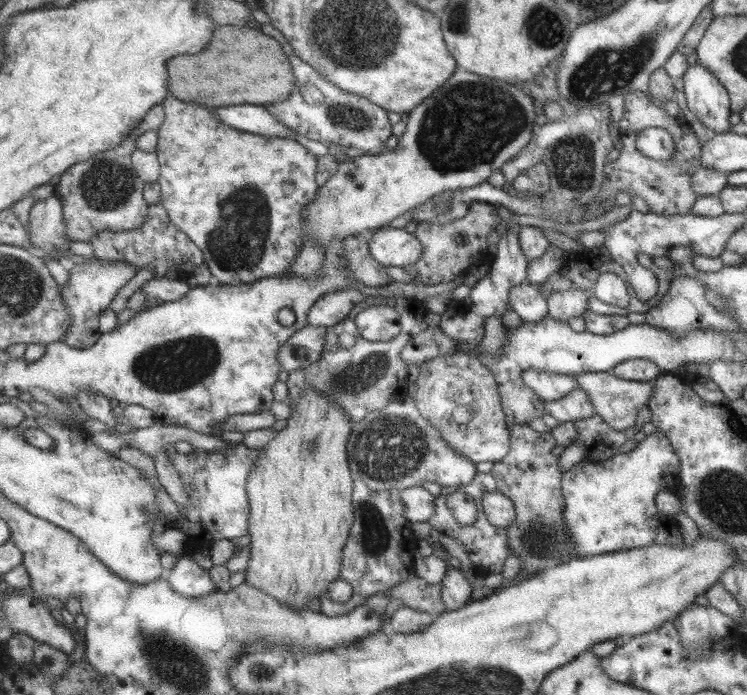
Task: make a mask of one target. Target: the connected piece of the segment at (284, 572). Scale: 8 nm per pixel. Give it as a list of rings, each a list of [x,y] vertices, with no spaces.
[[[312,385],[306,387],[302,399],[299,404],[295,404],[295,412],[290,420],[288,420],[287,427],[278,432],[275,438],[268,444],[266,453],[260,457],[260,462],[255,466],[249,480],[249,493],[251,496],[252,516],[251,516],[251,557],[249,566],[246,572],[246,580],[248,583],[266,590],[270,595],[275,596],[284,605],[296,610],[308,610],[311,600],[316,597],[322,598],[322,595],[328,595],[330,584],[334,580],[342,578],[344,568],[345,550],[348,541],[351,538],[352,529],[357,519],[355,500],[353,494],[355,493],[355,475],[352,472],[351,456],[348,450],[350,438],[354,434],[354,419],[344,408],[341,408],[336,402],[332,402],[330,397],[322,395],[318,389],[314,389]]]

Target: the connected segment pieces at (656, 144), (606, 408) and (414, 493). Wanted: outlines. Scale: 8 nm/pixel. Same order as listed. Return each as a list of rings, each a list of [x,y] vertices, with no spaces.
[[[648,128],[639,133],[637,148],[648,159],[668,163],[675,154],[675,143],[671,135],[662,128]]]
[[[609,371],[580,373],[575,378],[578,387],[588,394],[595,414],[600,415],[612,428],[619,431],[634,426],[638,412],[644,406],[650,406],[650,400],[653,400],[655,385],[652,386],[652,382],[649,380],[644,382],[624,380]]]
[[[422,485],[402,489],[400,500],[403,520],[409,524],[429,521],[435,513],[435,496]]]

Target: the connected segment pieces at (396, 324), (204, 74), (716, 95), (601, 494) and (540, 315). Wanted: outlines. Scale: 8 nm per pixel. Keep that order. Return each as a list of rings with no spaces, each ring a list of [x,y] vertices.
[[[382,302],[362,309],[356,318],[358,328],[363,337],[372,342],[390,342],[394,340],[401,330],[401,313],[390,304]]]
[[[220,26],[214,48],[210,46],[202,54],[184,54],[172,60],[170,76],[174,96],[214,107],[284,102],[298,86],[295,66],[284,46],[260,29],[240,26]]]
[[[692,64],[682,74],[684,103],[711,134],[731,128],[730,97],[726,87],[702,64]]]
[[[662,431],[647,435],[638,445],[627,453],[618,453],[604,461],[575,464],[562,474],[562,495],[564,495],[564,523],[570,535],[570,551],[572,555],[588,556],[618,552],[632,548],[642,548],[650,544],[669,543],[684,547],[680,533],[680,522],[668,515],[668,529],[662,532],[658,528],[660,514],[655,496],[660,491],[673,490],[680,485],[680,457],[674,453],[674,447]]]
[[[530,282],[512,286],[508,297],[512,310],[523,320],[536,324],[549,316],[547,297],[542,294],[538,286]]]

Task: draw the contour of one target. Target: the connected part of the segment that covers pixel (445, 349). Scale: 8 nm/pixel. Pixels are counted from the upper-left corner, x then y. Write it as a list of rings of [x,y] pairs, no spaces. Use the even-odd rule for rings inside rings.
[[[440,326],[428,327],[420,334],[414,335],[413,339],[402,349],[402,360],[407,365],[414,364],[421,367],[424,363],[440,356],[454,355],[460,351]]]

